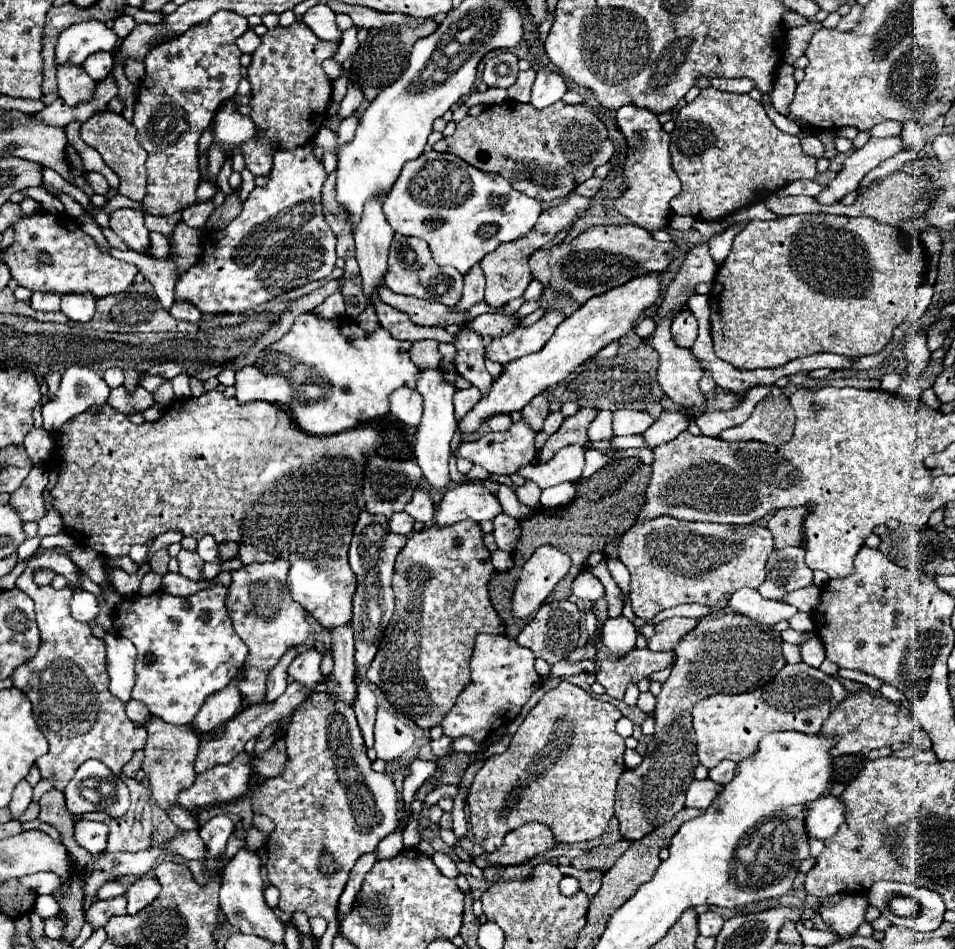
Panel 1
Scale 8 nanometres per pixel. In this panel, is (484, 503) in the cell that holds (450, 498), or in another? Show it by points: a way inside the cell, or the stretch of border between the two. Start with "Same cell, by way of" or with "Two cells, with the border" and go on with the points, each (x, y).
Same cell, by way of (467, 497)

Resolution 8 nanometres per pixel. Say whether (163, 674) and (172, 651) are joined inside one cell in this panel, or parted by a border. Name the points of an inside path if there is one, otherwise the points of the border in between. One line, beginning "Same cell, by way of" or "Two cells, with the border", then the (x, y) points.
Same cell, by way of (168, 663)

